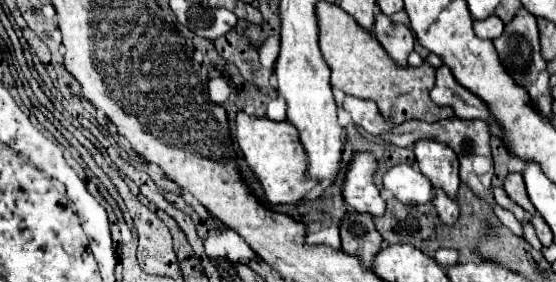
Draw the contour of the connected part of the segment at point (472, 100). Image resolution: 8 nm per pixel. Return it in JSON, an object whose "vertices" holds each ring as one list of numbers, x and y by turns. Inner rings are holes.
{"vertices":[[439,66,435,70,435,88,431,90,431,100,439,106,451,106,455,110,455,116,459,118,481,118,487,124,495,126,493,118,489,116,489,110,485,110,485,104,475,96,469,94,457,80,453,78,451,70,447,66]]}

